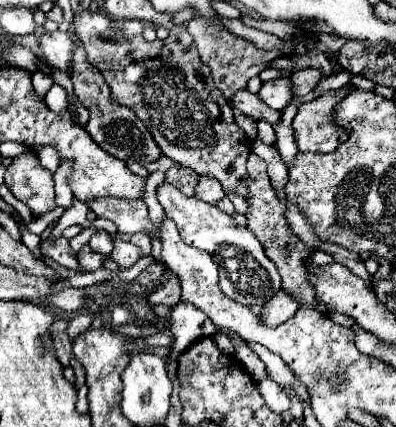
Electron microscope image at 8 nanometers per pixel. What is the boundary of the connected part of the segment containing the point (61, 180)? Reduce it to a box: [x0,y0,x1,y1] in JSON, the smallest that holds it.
[53,160,75,208]

